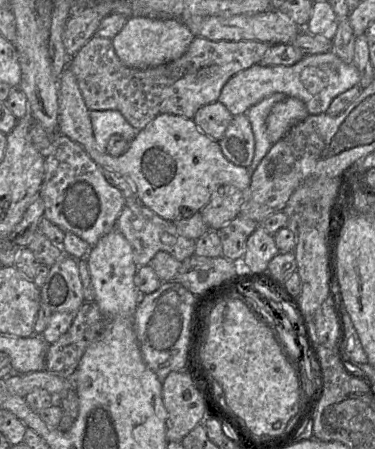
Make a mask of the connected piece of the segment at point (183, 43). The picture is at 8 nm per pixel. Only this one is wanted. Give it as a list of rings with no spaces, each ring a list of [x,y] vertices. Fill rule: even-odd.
[[[128,17],[122,30],[112,38],[117,57],[127,67],[143,69],[162,65],[180,58],[195,36],[176,18]]]

